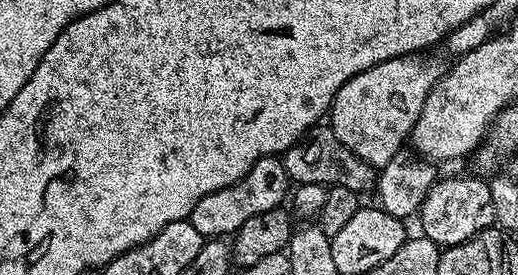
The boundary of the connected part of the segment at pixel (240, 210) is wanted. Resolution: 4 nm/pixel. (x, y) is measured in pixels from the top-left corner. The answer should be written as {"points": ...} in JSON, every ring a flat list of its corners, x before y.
{"points":[[280,156,264,157,247,171,241,179,231,183,231,187,223,187,219,191,211,191,211,195,203,195,199,203,191,211,187,220,199,235,206,239,225,239,237,233,247,219,255,219,255,215,263,215,272,209,280,209,286,204,291,193,291,182,287,175,287,167]]}

